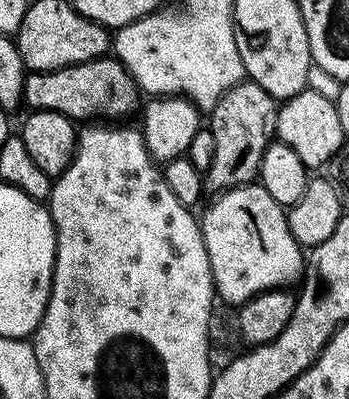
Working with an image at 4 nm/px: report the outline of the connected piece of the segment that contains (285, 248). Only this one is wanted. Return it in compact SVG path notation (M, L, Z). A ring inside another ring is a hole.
M258 182L246 183L244 187L234 187L228 191L222 192L218 196L219 199L211 208L208 209L204 215L201 215L201 226L203 229L203 240L205 241L205 249L209 253L209 269L211 270L211 276L215 282L215 293L220 300L223 299L227 303L235 303L234 305L242 305L248 303L255 295L260 295L263 291L274 291L276 289L286 288L287 283L298 284L301 276L305 270L305 255L301 250L298 241L293 237L293 233L289 229L289 221L287 220L287 211L284 204L273 201L273 197L269 197L269 193Z

